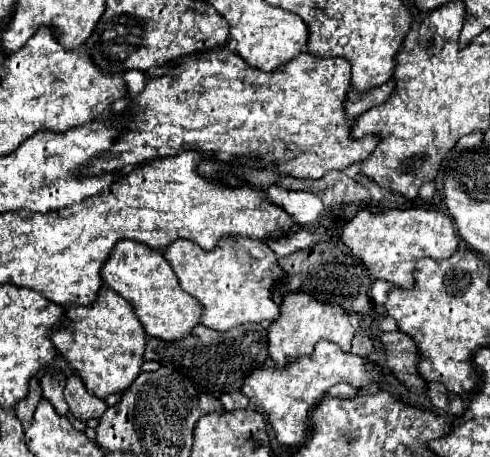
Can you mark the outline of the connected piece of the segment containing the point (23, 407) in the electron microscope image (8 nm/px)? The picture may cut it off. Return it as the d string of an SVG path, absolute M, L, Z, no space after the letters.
M32 377L30 379L30 389L28 389L28 395L16 405L16 417L20 419L20 423L24 427L28 427L32 423L32 417L34 417L34 411L36 411L36 405L38 401L42 399L42 391L40 391L40 385L38 385L38 379Z

